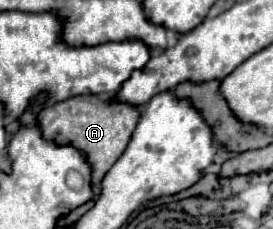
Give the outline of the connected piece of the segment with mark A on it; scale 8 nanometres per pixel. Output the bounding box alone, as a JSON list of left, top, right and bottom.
[37,95,139,195]

